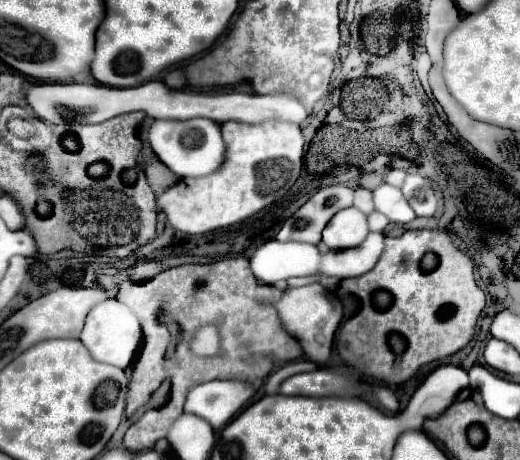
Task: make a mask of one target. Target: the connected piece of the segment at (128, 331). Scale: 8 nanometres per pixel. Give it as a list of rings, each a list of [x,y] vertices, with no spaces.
[[[111,298],[91,308],[91,312],[87,314],[85,328],[81,332],[81,342],[87,346],[87,350],[95,360],[113,364],[117,368],[127,368],[137,354],[137,348],[141,342],[141,326],[133,312],[129,312],[123,304]]]

